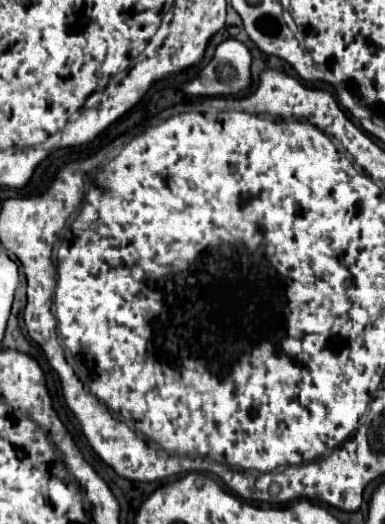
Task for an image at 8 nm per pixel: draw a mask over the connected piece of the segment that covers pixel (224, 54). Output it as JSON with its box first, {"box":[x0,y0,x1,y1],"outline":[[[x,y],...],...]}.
{"box":[183,40,251,96],"outline":[[[225,40],[199,76],[183,84],[183,90],[189,96],[237,96],[249,86],[251,52],[239,40]]]}

